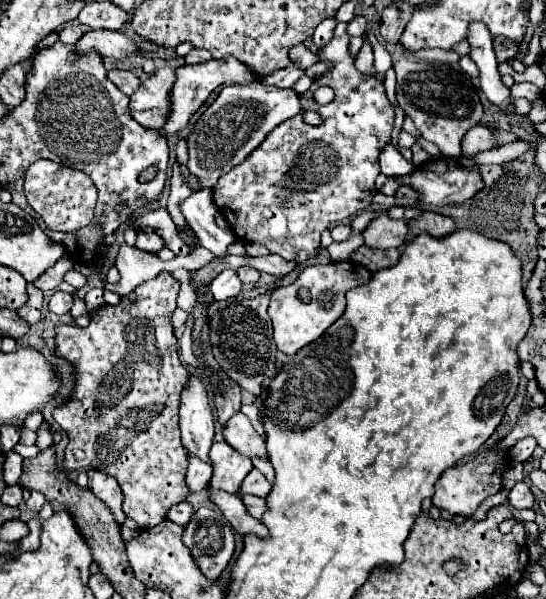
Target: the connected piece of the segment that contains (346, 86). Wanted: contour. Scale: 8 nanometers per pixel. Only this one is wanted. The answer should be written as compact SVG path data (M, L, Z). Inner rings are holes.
M338 22L334 38L322 50L322 60L332 62L334 68L314 80L314 84L302 94L304 112L318 112L322 124L310 126L304 122L302 112L296 114L294 118L286 120L286 124L274 128L274 132L266 136L266 142L262 142L262 148L258 148L258 152L252 152L242 164L238 164L238 168L232 168L230 172L226 172L226 176L220 176L218 184L212 188L214 202L238 240L258 242L266 246L270 254L278 254L286 260L304 262L306 258L316 256L320 234L326 228L350 218L360 210L366 210L372 204L376 196L374 180L380 174L378 154L390 142L390 134L394 128L394 108L386 98L382 80L376 80L370 74L362 74L354 68L354 58L348 54L350 36L346 28L348 22ZM320 86L334 88L336 96L330 104L320 106L314 100L314 90Z

